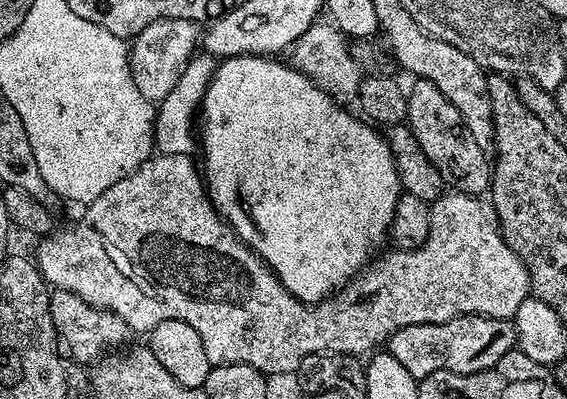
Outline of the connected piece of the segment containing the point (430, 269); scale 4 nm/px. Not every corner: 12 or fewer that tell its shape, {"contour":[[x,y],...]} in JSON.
{"contour":[[186,154],[87,203],[116,266],[213,366],[291,375],[530,297],[491,201],[315,304],[220,217]]}

